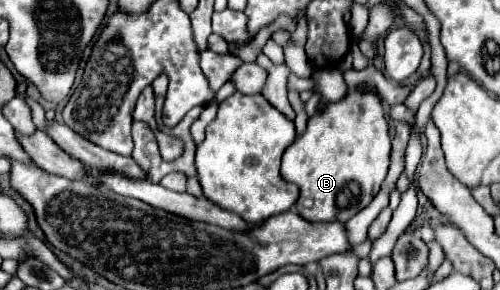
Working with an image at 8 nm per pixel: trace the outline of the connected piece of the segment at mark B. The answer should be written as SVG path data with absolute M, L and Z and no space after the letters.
M359 89L349 91L339 103L329 103L323 113L317 113L309 119L307 131L285 151L281 163L281 175L299 185L299 199L295 203L297 213L311 223L319 221L349 221L355 213L365 209L371 199L379 193L379 187L389 169L391 155L391 137L385 121L385 111L375 93L361 93Z

